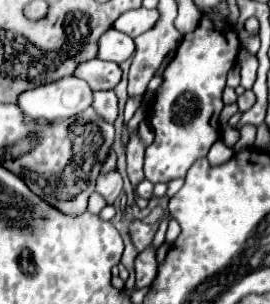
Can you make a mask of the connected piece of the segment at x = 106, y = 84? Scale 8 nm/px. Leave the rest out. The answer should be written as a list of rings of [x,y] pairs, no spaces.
[[[93,58],[79,64],[73,76],[85,80],[91,90],[113,90],[121,80],[121,68],[117,64]]]

